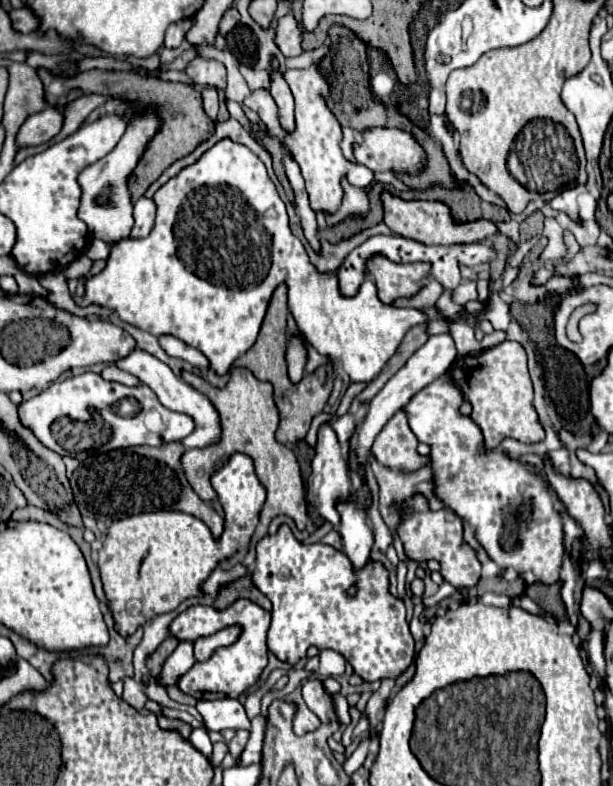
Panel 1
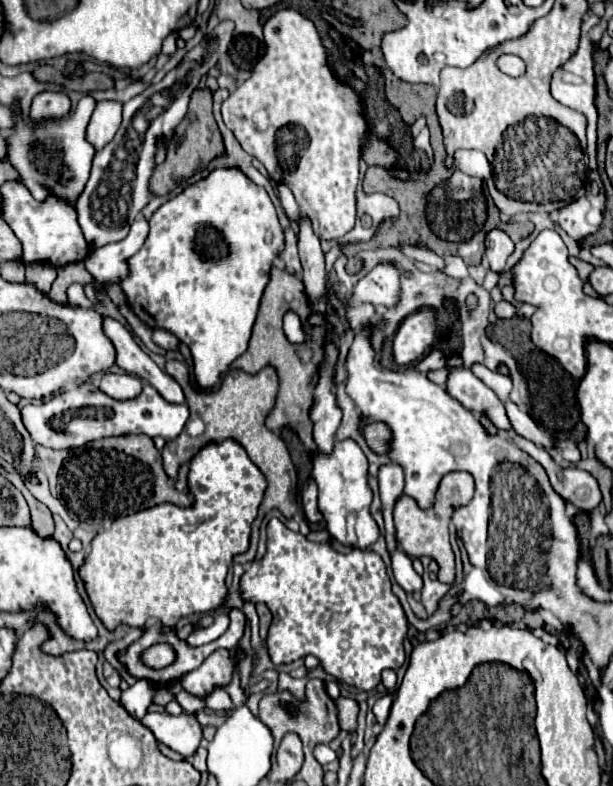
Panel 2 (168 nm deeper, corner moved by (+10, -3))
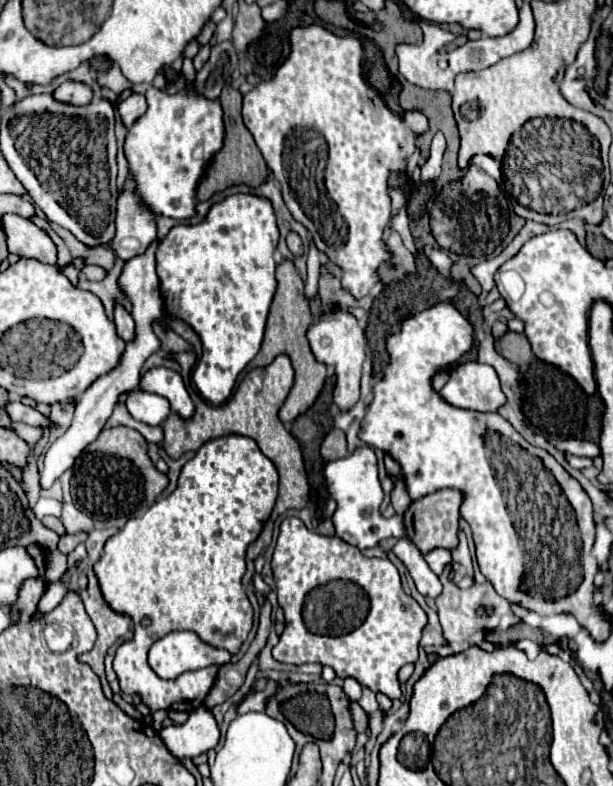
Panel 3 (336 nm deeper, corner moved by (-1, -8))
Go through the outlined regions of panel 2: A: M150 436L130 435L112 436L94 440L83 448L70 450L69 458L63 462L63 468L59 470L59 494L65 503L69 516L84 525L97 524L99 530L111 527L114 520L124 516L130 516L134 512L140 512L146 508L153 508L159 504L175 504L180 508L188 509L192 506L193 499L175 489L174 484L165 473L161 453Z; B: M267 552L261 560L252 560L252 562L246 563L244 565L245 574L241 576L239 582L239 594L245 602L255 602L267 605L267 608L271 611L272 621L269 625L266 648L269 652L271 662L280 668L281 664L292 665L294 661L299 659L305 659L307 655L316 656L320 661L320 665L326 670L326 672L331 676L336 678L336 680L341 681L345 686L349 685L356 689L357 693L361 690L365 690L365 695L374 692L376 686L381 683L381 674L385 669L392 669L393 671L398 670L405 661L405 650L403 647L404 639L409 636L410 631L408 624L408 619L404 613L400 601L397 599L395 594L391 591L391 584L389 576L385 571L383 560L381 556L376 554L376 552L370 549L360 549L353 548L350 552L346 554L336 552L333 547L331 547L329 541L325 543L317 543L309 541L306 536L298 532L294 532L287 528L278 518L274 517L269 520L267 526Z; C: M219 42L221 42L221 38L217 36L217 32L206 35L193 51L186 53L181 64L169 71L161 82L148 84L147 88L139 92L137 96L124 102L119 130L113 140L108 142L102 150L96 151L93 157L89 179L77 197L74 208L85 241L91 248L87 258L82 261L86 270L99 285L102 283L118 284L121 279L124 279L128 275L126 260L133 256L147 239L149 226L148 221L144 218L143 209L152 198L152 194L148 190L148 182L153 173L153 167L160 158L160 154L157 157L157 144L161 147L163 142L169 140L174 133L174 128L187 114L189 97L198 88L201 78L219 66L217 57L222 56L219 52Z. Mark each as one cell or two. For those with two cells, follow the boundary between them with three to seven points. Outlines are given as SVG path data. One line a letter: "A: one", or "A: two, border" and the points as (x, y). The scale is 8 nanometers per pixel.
A: one
B: one
C: two, border (142, 214), (130, 224), (124, 237), (117, 241), (91, 248)

